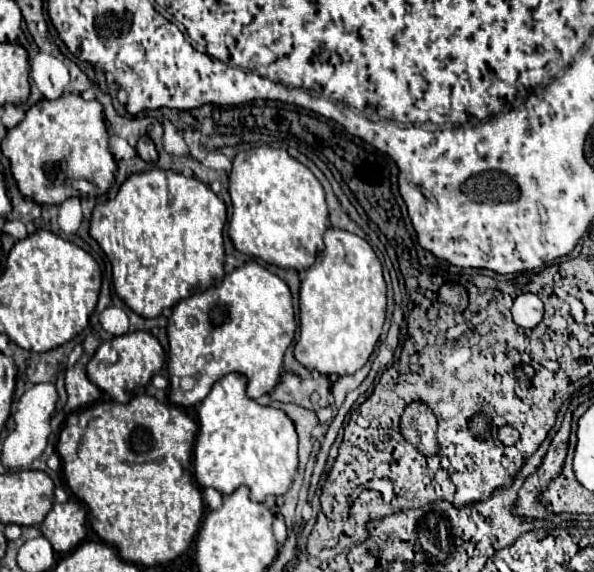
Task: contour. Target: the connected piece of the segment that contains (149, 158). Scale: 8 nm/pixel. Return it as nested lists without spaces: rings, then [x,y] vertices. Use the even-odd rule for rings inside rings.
[[[143,135],[141,139],[139,139],[139,143],[137,143],[137,155],[143,159],[143,161],[147,161],[147,163],[155,163],[157,161],[157,149],[155,149],[155,145],[153,145],[153,141],[147,137],[147,135]]]

